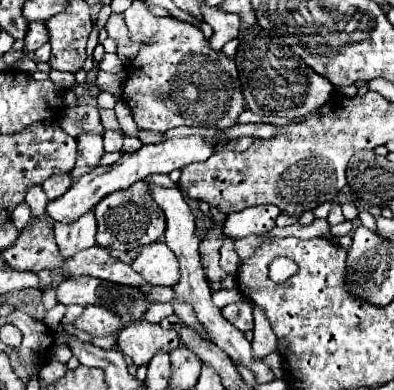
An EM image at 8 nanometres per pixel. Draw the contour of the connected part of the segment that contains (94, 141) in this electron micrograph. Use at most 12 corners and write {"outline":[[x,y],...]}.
{"outline":[[102,136],[78,138],[78,160],[70,172],[78,180],[100,164]]}

